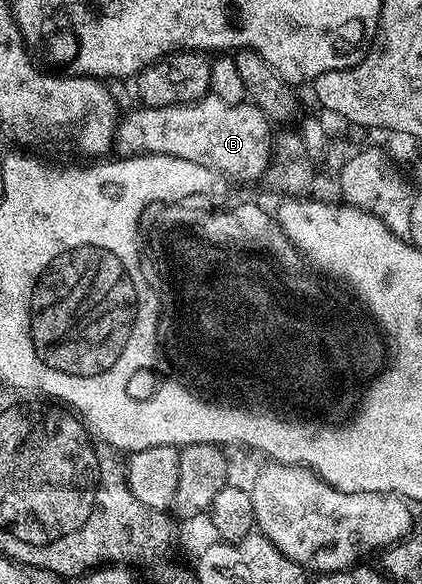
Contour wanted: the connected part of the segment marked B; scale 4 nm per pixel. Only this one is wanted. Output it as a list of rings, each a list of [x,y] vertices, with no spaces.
[[[212,93],[204,99],[193,103],[180,103],[177,107],[146,107],[138,106],[138,111],[124,112],[117,124],[115,151],[118,156],[132,157],[135,155],[174,155],[183,161],[195,161],[195,165],[207,165],[224,175],[226,180],[238,179],[241,183],[249,183],[252,179],[260,180],[269,168],[273,153],[274,132],[269,131],[270,120],[253,103],[224,103]]]

